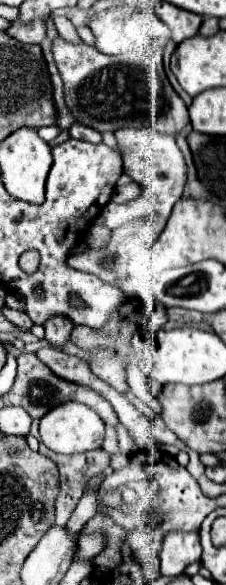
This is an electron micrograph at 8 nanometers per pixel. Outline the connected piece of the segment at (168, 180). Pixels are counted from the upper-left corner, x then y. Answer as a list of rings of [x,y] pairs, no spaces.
[[[122,128],[114,132],[118,140],[118,148],[124,158],[124,172],[142,186],[142,192],[136,200],[120,204],[120,206],[106,206],[102,210],[106,226],[118,228],[132,218],[142,218],[150,212],[158,212],[162,216],[170,216],[172,206],[180,200],[184,184],[186,184],[186,162],[176,146],[172,136],[164,136],[152,128]]]

